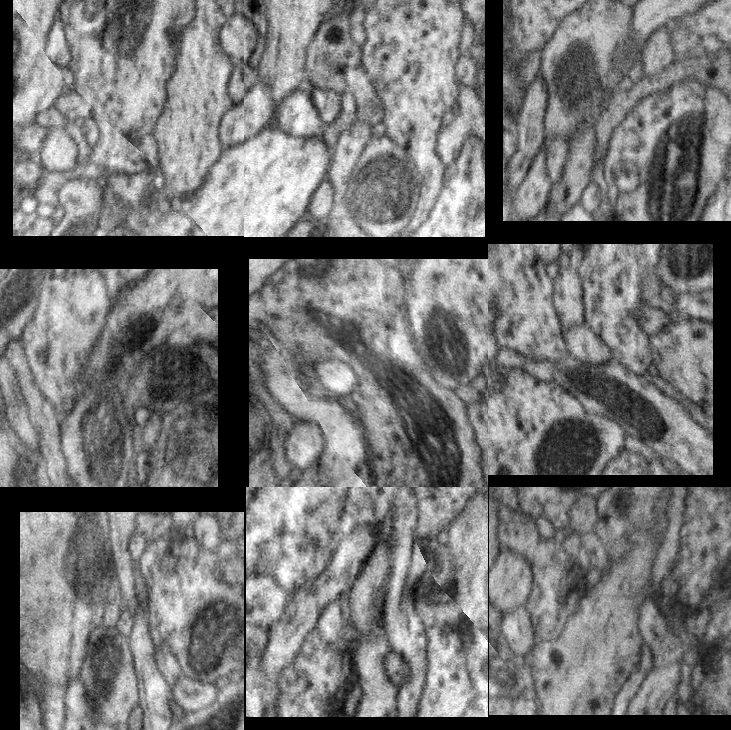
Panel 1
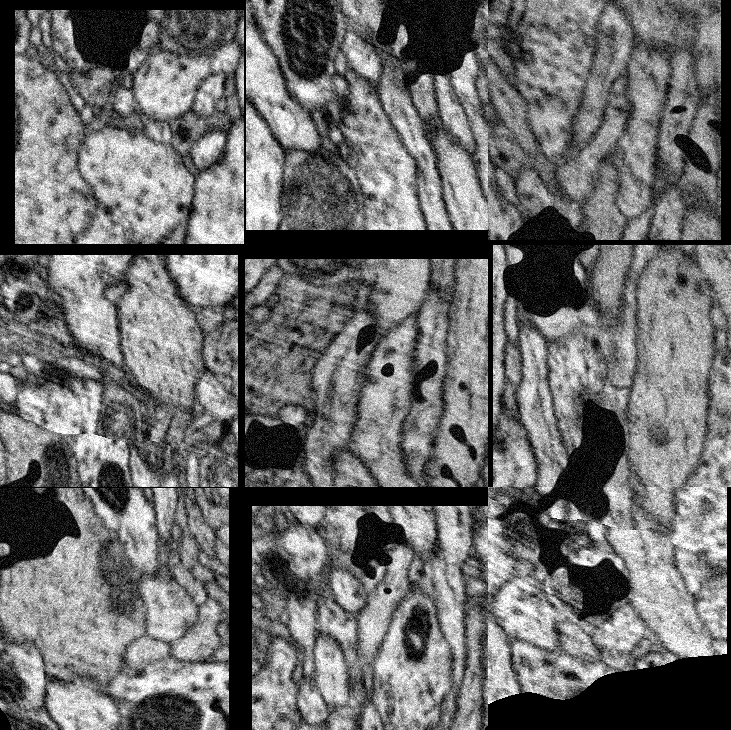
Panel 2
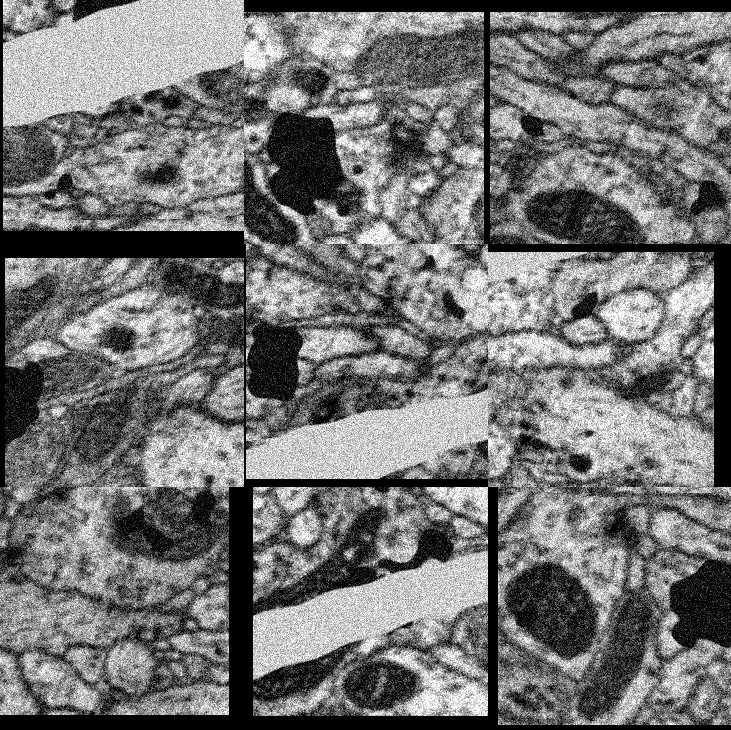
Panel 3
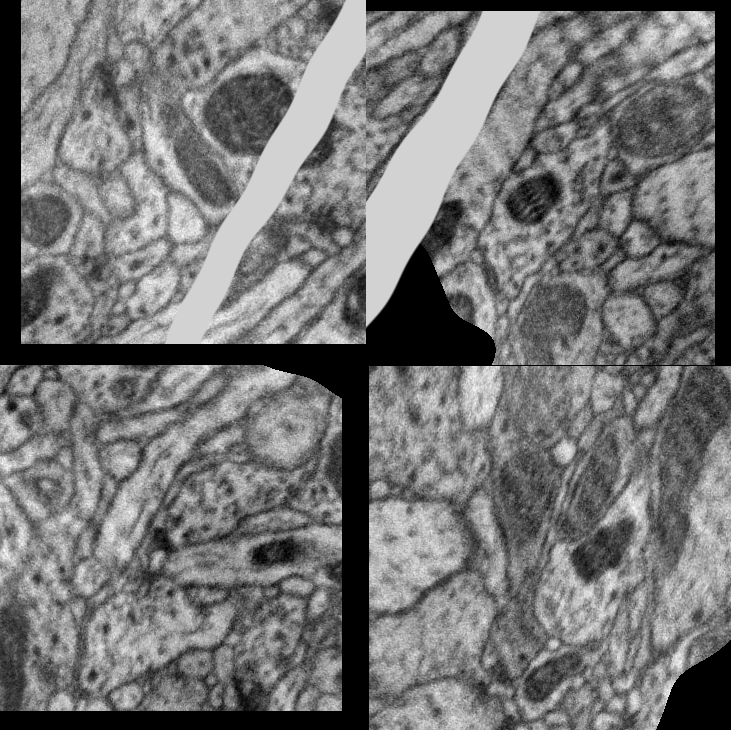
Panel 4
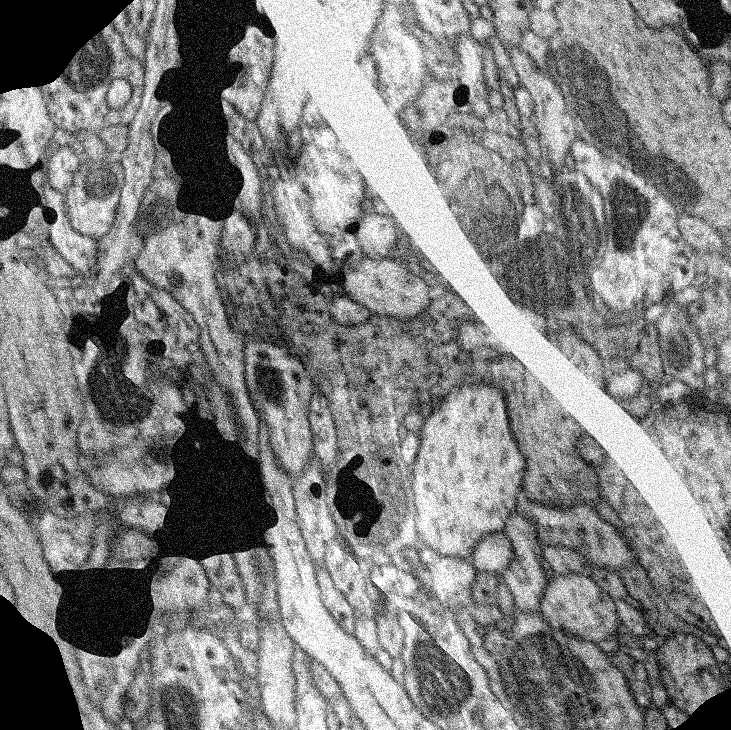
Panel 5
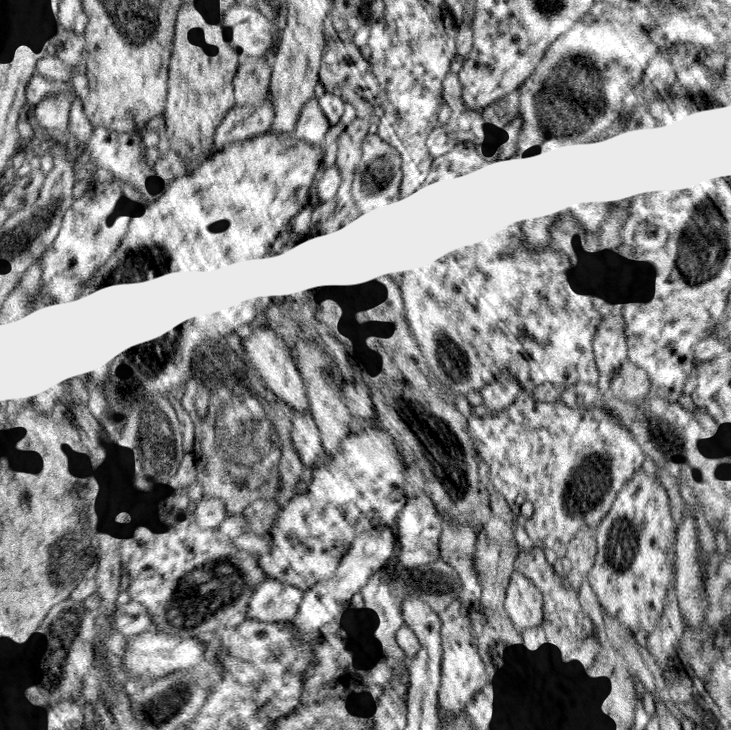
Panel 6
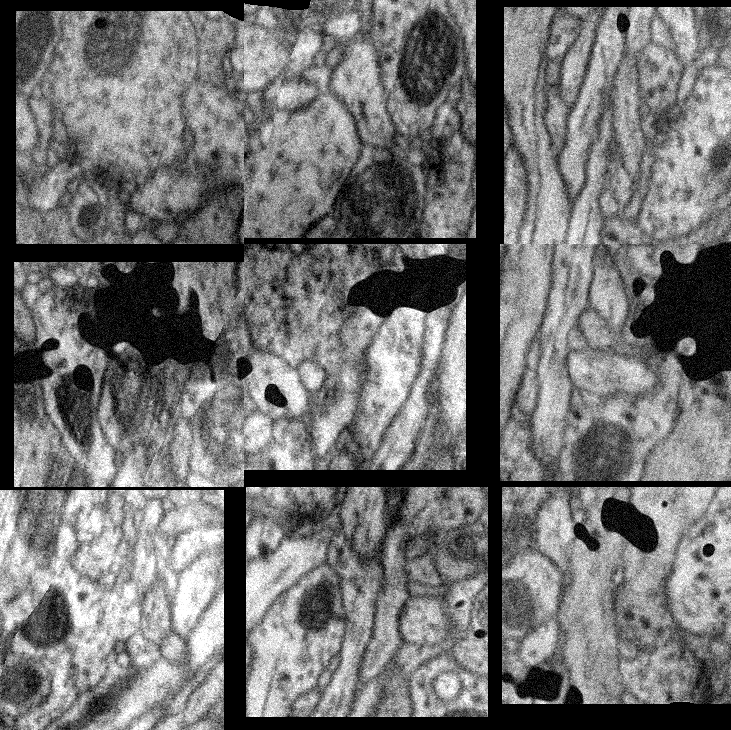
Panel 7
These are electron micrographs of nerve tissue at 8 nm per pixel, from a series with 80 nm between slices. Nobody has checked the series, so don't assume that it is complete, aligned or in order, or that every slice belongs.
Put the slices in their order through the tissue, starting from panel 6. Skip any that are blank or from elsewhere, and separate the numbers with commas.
6, 1, 3, 4, 5, 7, 2

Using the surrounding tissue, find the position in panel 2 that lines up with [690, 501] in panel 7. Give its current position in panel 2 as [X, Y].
[685, 461]

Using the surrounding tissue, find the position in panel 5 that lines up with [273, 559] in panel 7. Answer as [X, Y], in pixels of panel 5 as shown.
[297, 100]

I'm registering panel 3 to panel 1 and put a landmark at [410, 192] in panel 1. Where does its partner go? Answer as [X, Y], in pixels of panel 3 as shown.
[13, 175]

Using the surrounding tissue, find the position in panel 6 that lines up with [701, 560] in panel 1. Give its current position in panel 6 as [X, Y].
[698, 623]

